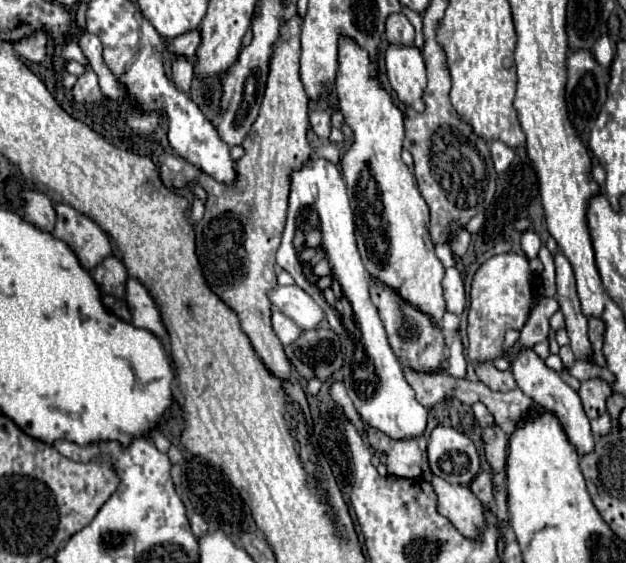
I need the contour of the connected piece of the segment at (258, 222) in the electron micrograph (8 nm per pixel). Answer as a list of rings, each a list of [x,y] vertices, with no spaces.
[[[297,16],[281,28],[281,38],[275,42],[265,98],[257,120],[243,140],[245,156],[237,162],[235,184],[225,186],[179,156],[169,158],[167,154],[167,158],[159,158],[159,172],[167,188],[175,188],[175,174],[189,174],[195,176],[199,186],[207,192],[207,224],[203,228],[203,236],[197,236],[199,264],[211,290],[239,314],[241,328],[253,342],[253,348],[265,366],[269,366],[269,370],[279,378],[291,376],[291,364],[271,328],[271,300],[267,294],[277,284],[273,270],[275,252],[285,228],[289,196],[289,178],[285,178],[285,174],[289,174],[289,166],[297,166],[297,162],[303,162],[313,154],[313,148],[307,142],[309,98],[299,78],[299,34],[301,18]]]

